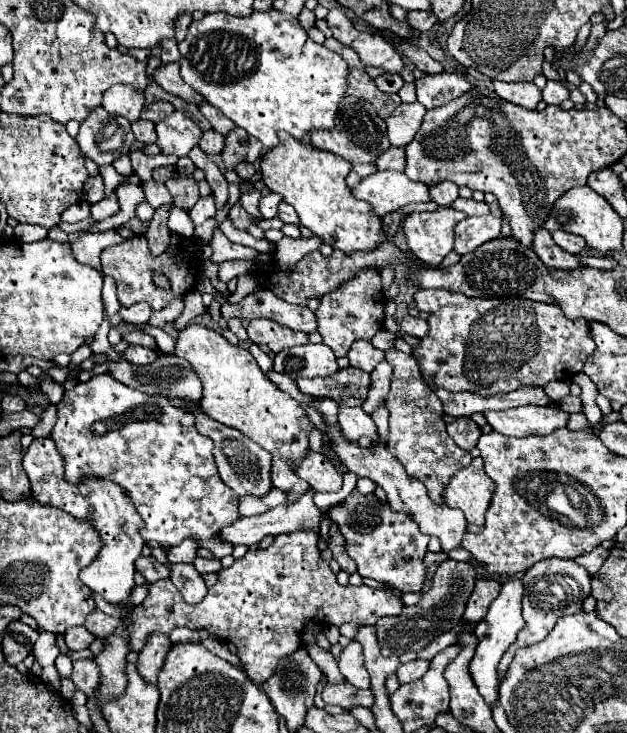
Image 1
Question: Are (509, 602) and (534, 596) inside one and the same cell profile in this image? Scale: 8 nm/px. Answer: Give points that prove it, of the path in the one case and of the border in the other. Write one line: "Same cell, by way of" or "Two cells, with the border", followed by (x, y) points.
Two cells, with the border (501, 681), (498, 674), (499, 663), (503, 655), (509, 650), (509, 647), (517, 640), (521, 629), (525, 627), (522, 616), (524, 589), (519, 577)

